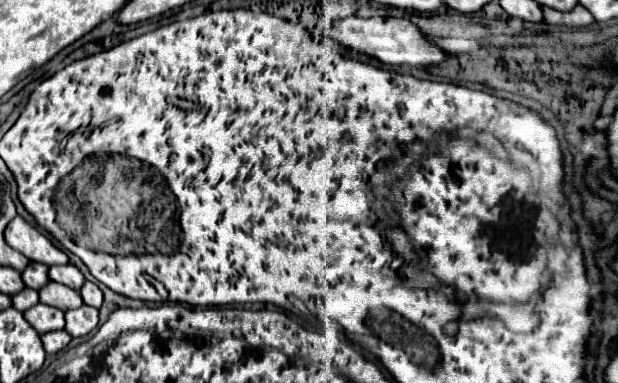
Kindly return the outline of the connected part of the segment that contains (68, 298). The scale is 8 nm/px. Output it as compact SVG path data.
M49 281L41 291L39 291L39 301L45 303L45 305L51 305L51 307L57 307L61 311L69 311L69 309L77 309L83 305L83 299L77 291L61 285L61 283L55 283L55 281Z

